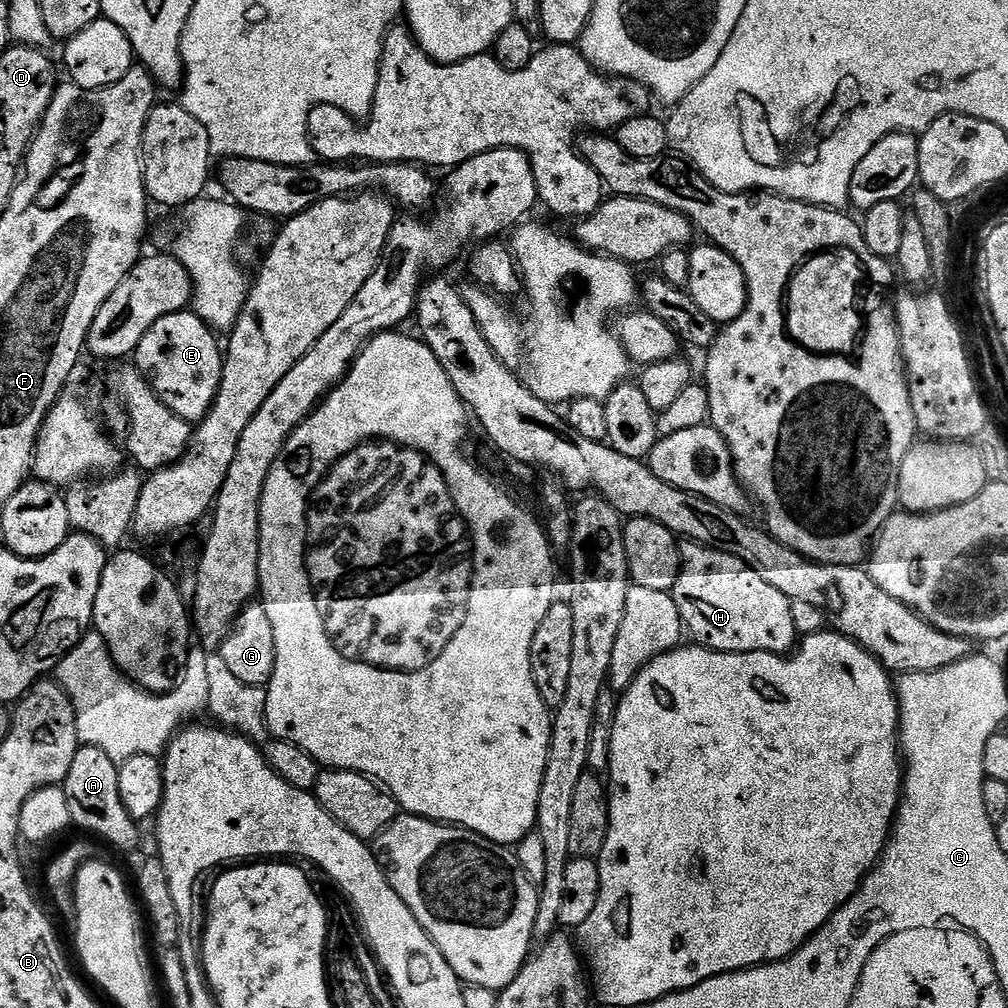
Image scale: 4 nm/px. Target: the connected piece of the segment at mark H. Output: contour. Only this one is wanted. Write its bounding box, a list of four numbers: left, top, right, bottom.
[671,542,798,654]

